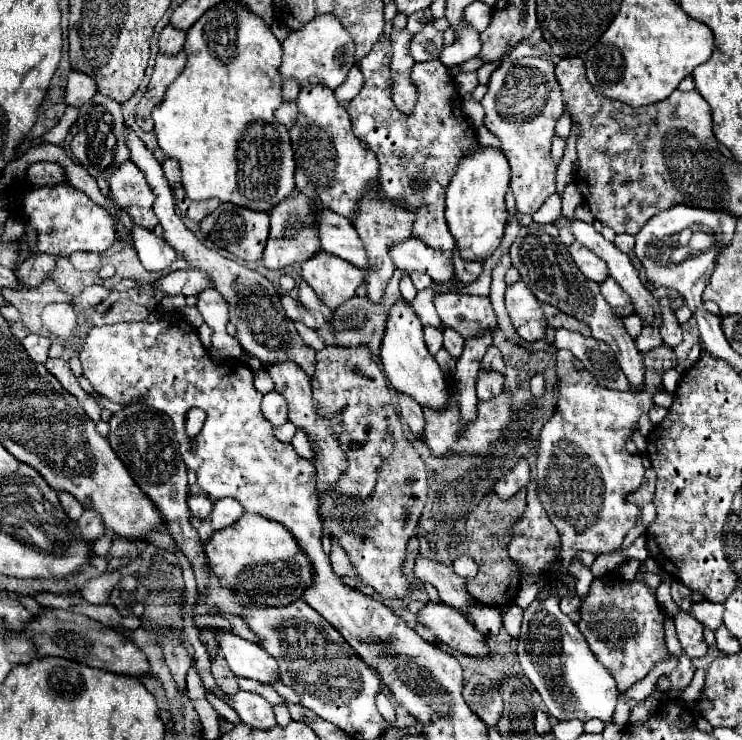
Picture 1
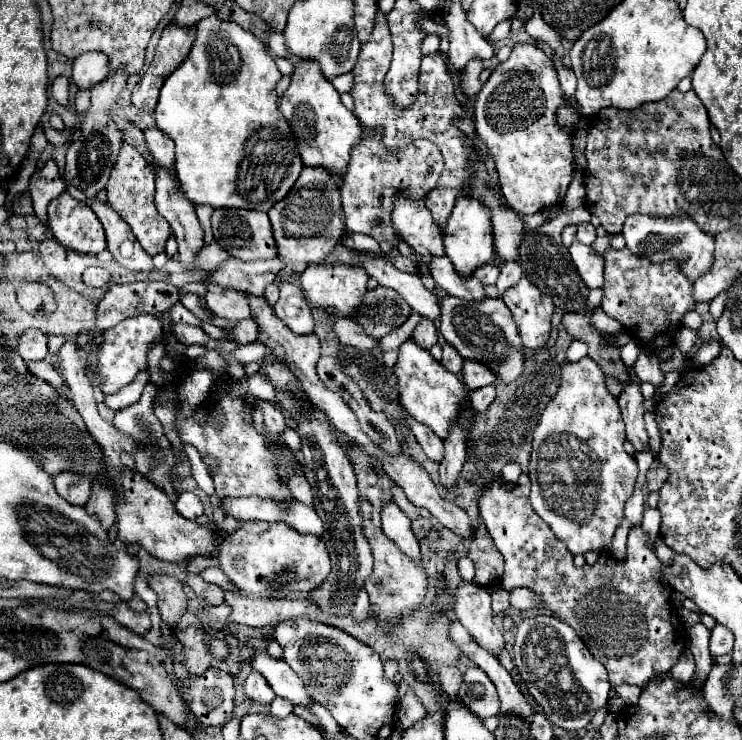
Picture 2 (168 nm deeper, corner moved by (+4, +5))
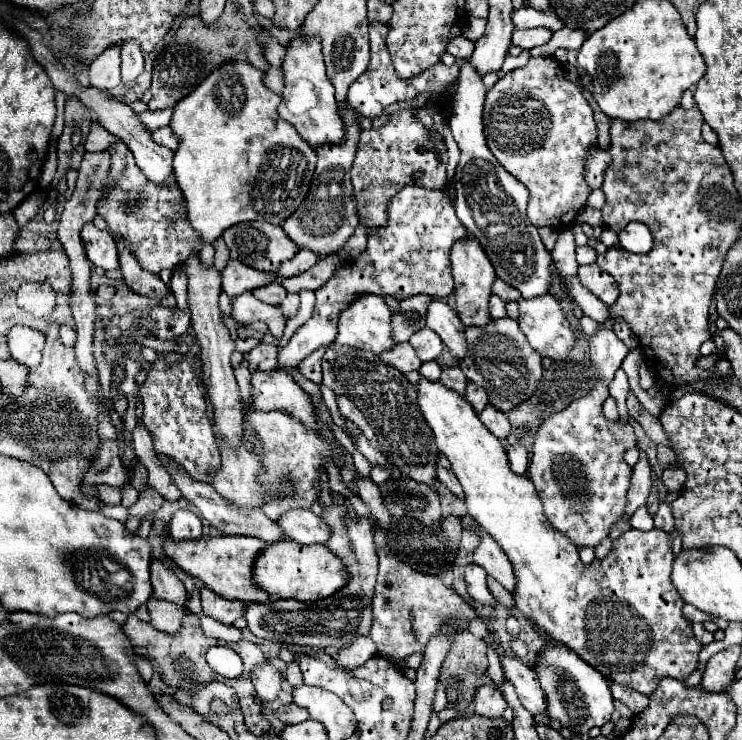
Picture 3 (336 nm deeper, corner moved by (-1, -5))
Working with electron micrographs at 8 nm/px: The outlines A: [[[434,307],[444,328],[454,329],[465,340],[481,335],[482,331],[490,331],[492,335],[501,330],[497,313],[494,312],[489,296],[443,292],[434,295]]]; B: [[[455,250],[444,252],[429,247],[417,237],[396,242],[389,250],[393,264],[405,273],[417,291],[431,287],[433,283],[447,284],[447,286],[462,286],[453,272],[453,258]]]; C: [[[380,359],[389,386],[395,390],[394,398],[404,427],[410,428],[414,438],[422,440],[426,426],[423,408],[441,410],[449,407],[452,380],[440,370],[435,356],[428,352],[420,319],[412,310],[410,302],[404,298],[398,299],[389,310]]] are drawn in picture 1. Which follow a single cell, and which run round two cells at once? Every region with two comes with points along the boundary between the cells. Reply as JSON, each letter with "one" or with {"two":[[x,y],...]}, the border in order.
{"A":"one","B":{"two":[[408,273],[412,270],[424,272],[433,282]]},"C":{"two":[[395,393],[403,392],[423,407]]}}

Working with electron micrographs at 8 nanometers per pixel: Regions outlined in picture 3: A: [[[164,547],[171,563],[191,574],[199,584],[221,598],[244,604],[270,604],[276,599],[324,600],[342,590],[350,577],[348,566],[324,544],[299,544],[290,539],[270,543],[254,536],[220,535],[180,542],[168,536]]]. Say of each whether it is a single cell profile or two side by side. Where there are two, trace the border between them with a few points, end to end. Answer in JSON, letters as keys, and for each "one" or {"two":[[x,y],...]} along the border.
{"A":{"two":[[270,543],[256,558],[252,573],[254,580],[272,600]]}}

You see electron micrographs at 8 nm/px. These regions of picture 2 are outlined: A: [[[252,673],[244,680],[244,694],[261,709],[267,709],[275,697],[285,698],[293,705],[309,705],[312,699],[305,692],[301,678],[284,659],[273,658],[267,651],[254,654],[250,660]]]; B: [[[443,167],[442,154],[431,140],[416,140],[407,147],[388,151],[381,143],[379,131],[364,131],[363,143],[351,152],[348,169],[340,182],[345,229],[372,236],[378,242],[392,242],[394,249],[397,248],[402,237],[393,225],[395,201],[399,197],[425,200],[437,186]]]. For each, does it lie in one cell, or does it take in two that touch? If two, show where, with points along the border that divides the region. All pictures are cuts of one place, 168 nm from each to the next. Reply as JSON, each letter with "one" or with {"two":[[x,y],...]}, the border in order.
{"A":{"two":[[252,671],[256,671],[263,677],[276,696]]},"B":"one"}

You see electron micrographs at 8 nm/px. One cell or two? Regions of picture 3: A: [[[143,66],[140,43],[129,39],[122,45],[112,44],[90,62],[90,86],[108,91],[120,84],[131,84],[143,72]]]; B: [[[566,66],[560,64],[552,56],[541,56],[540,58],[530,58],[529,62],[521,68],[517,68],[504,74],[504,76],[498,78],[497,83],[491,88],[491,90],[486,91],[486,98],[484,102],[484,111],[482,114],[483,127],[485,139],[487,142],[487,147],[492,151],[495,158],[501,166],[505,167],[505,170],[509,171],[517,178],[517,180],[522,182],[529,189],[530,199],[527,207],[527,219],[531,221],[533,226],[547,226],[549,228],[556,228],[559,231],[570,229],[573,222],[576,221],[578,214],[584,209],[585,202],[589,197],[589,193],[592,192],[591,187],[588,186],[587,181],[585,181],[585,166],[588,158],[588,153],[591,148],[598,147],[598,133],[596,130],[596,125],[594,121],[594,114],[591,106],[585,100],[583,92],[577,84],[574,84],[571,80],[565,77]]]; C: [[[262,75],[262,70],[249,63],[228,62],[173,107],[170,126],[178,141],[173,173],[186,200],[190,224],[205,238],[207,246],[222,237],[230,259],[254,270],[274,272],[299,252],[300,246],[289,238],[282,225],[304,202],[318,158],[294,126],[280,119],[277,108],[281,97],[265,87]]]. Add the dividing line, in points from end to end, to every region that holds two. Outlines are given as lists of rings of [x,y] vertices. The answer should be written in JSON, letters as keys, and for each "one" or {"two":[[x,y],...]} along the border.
{"A":{"two":[[121,45],[119,53],[122,83]]},"B":"one","C":{"two":[[281,225],[263,220],[242,221],[231,225],[222,236]]}}

